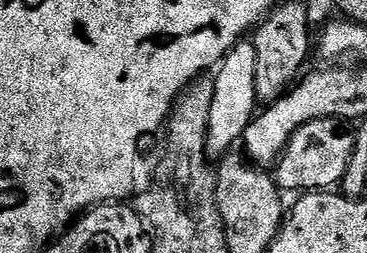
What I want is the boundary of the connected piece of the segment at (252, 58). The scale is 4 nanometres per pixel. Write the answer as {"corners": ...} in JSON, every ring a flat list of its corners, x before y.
{"corners":[[251,41,237,43,235,49,215,68,212,84,214,101,210,101,210,125,206,131,206,154,219,161,243,140,246,129,258,114,254,80,258,77,258,53]]}

